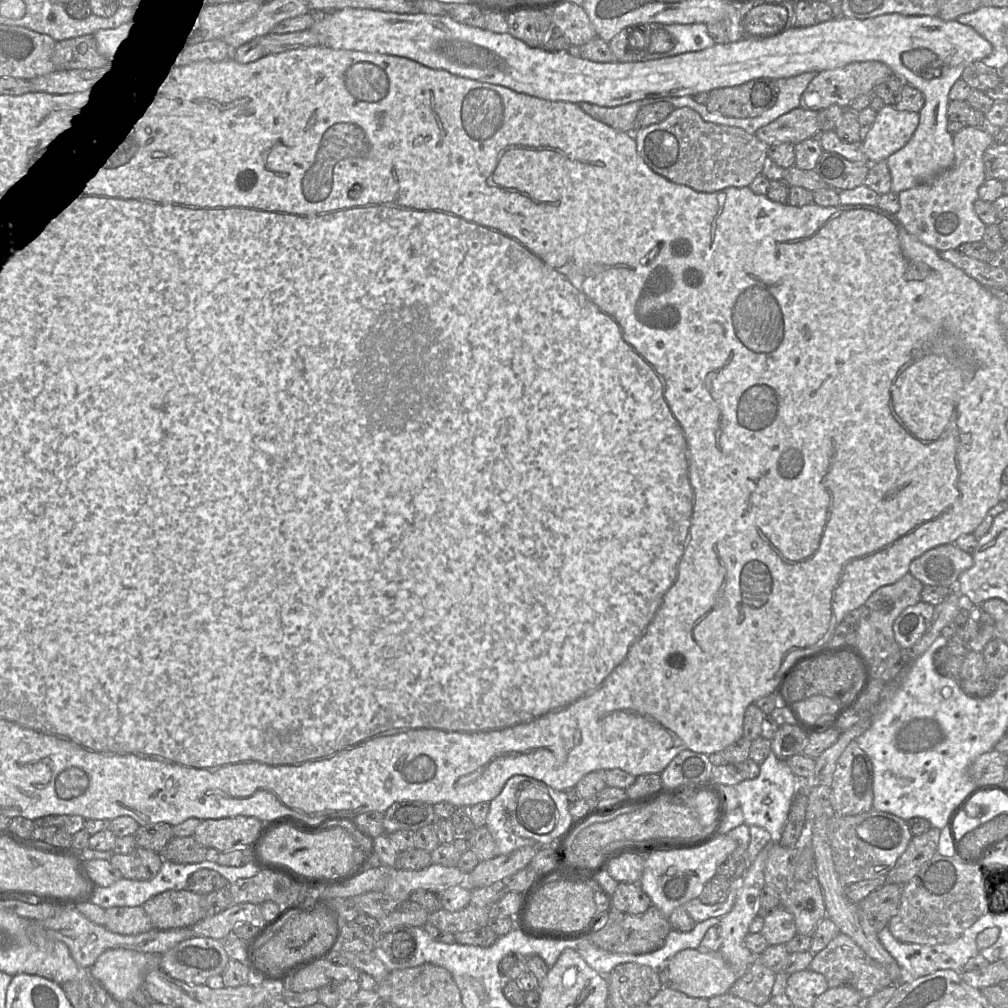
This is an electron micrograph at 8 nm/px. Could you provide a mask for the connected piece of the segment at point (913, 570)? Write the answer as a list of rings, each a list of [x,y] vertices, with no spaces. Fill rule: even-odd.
[[[951,543],[934,547],[914,559],[909,572],[923,585],[955,589],[960,574],[972,565],[972,555]]]

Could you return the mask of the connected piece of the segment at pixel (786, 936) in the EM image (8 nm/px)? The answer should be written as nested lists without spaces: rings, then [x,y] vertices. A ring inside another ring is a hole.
[[[783,906],[776,908],[764,917],[760,933],[769,946],[786,944],[797,934],[793,915]]]

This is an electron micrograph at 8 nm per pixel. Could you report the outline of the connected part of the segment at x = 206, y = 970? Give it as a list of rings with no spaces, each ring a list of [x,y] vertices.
[[[192,937],[161,954],[160,969],[189,985],[201,985],[205,984],[210,977],[221,975],[229,959],[223,941],[209,937]]]

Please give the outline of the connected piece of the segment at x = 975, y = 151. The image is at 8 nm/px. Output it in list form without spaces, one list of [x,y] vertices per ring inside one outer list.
[[[964,126],[953,135],[954,162],[953,165],[939,173],[929,182],[898,193],[900,209],[895,215],[905,230],[924,244],[938,252],[958,249],[962,244],[983,240],[986,225],[974,210],[974,203],[978,199],[978,189],[986,180],[983,154],[994,143],[994,130],[989,127]]]

